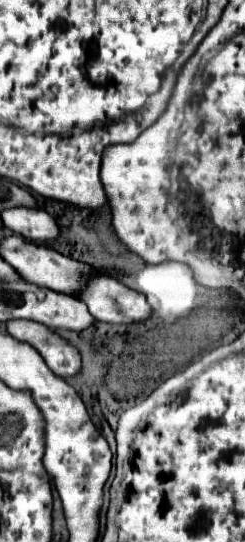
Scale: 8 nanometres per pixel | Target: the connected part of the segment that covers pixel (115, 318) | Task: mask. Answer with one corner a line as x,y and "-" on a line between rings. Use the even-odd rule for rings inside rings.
107,275
91,279
91,283
79,293
79,299
89,307
95,319
113,325
145,321
153,311
143,293
129,289

